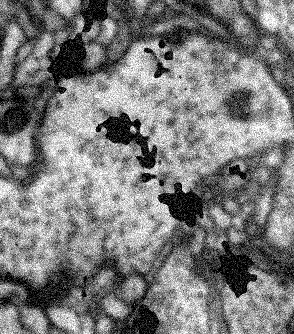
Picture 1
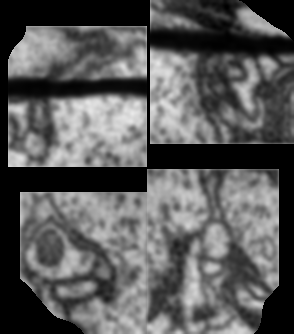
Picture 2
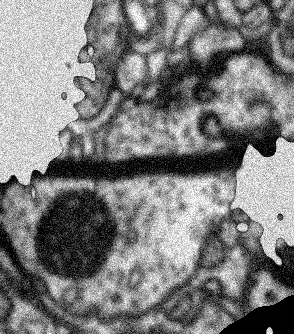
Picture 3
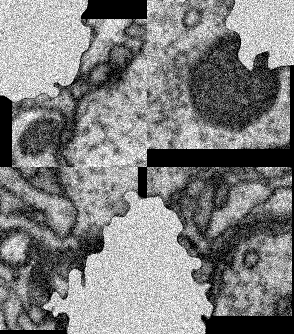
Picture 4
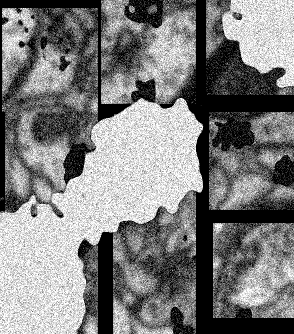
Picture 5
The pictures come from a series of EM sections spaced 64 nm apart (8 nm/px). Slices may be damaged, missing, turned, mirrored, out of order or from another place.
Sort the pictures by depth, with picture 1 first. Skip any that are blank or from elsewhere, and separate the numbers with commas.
1, 2, 3, 4, 5

